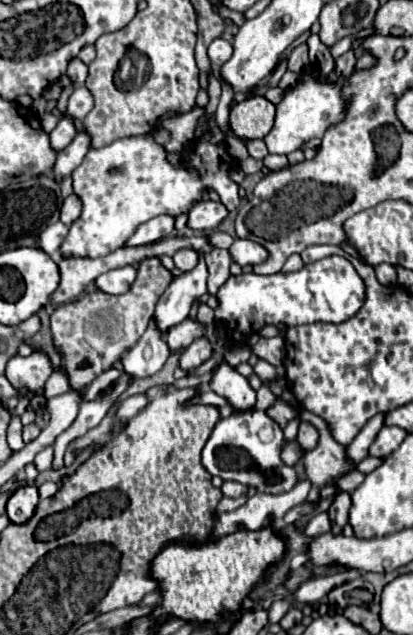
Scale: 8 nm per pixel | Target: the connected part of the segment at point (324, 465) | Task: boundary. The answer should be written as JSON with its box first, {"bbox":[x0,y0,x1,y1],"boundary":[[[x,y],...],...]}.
{"bbox":[300,409,352,497],"boundary":[[[305,409],[300,411],[300,419],[314,425],[320,433],[318,445],[310,451],[304,451],[304,455],[300,457],[300,465],[304,467],[306,477],[312,481],[310,497],[318,497],[318,491],[322,485],[330,483],[340,473],[346,473],[348,469],[352,469],[352,465],[346,461],[344,445],[332,439],[324,419]]]}

